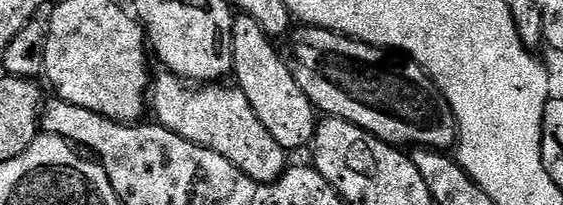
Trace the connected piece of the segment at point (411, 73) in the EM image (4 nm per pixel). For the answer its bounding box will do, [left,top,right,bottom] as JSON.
[288,27,458,148]

